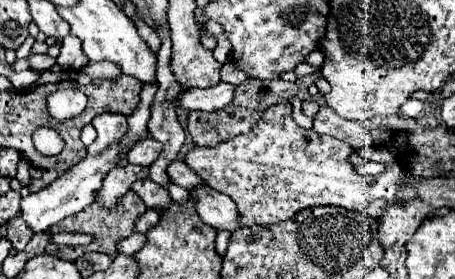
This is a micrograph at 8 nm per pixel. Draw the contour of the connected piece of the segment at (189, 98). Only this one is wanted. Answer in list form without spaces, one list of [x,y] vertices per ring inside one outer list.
[[[220,82],[218,86],[212,86],[212,88],[182,90],[178,106],[186,108],[186,110],[206,110],[206,112],[222,110],[224,106],[228,106],[232,102],[234,90],[236,90],[236,86],[226,84],[226,82]]]

